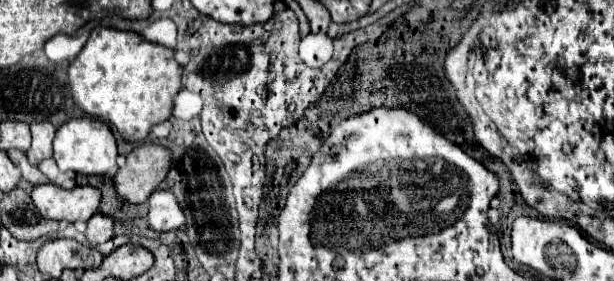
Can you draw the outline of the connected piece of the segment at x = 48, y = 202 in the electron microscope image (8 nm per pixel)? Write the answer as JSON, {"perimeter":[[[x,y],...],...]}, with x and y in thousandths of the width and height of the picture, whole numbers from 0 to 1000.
{"perimeter":[[[85,651],[59,658],[52,680],[52,722],[72,779],[140,794],[163,730],[163,680],[156,665],[121,665],[114,680]]]}

